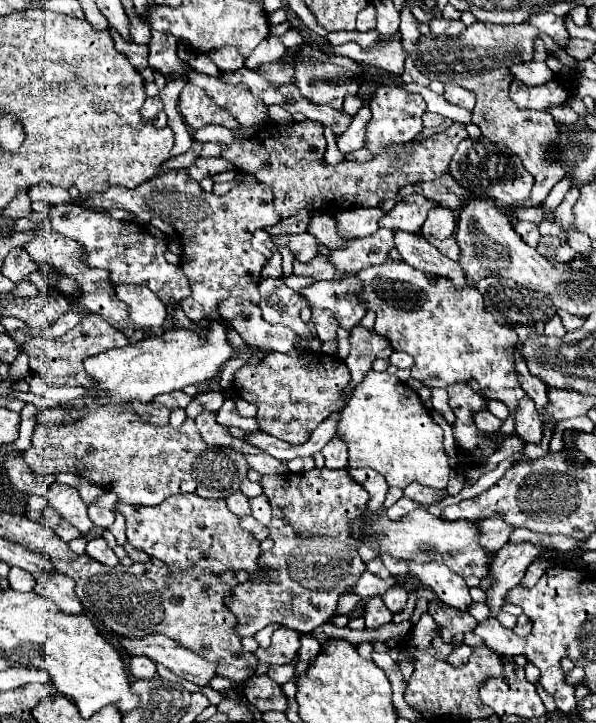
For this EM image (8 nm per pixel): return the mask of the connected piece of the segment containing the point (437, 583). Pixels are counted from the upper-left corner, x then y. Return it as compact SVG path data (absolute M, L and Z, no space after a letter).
M431 561L431 563L409 563L411 571L421 579L423 585L427 585L443 603L449 607L467 611L473 603L469 595L469 587L465 585L465 579L453 571L449 571L443 563Z

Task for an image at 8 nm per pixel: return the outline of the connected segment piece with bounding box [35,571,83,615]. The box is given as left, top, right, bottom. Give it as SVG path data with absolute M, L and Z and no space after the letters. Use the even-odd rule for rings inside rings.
M51 573L51 577L47 575L37 575L35 577L37 585L35 591L47 599L51 599L63 613L67 615L77 615L83 613L83 605L75 595L75 583L73 579L61 575L61 573Z

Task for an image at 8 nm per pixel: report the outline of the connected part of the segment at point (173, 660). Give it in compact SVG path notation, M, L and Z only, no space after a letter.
M159 633L147 635L143 639L121 637L121 647L129 655L145 655L155 663L165 665L175 675L199 687L209 687L209 681L217 677L217 663L209 663L201 659L201 655L197 655L195 651L181 647L177 641Z

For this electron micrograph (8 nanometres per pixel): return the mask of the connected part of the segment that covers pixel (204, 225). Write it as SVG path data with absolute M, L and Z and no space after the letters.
M171 171L163 177L153 177L141 183L137 189L109 187L107 193L95 195L95 207L119 207L131 211L143 227L149 225L153 217L159 217L175 227L183 247L181 269L191 287L191 297L181 301L181 309L189 319L199 321L213 315L217 305L229 295L247 297L249 301L259 304L261 296L257 283L267 259L251 249L251 235L255 229L279 223L269 185L251 181L245 189L231 189L227 195L215 197L213 193L205 193L185 171Z

